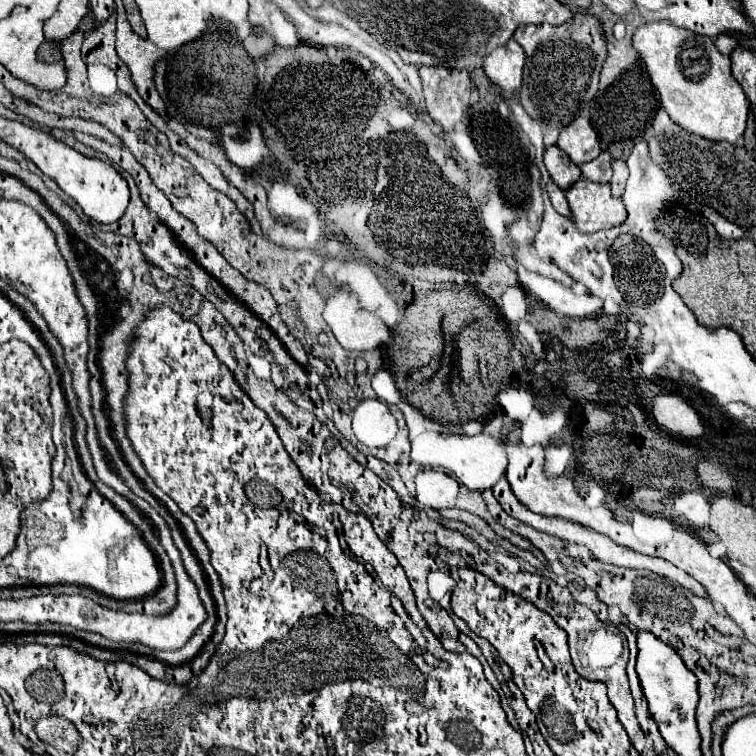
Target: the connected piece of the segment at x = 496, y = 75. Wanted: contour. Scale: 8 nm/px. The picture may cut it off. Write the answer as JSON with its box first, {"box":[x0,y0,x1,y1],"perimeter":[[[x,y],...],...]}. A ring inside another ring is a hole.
{"box":[483,38,525,92],"perimeter":[[[511,38],[505,46],[495,48],[483,58],[483,72],[491,80],[491,84],[497,84],[507,92],[515,92],[523,80],[523,64],[525,52]]]}

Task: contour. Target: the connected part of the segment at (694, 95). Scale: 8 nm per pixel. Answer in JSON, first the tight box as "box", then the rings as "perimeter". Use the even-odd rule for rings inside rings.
{"box":[631,20,749,142],"perimeter":[[[659,20],[641,24],[631,44],[641,56],[651,84],[675,124],[711,140],[737,142],[737,138],[743,136],[749,102],[739,82],[731,76],[729,58],[715,48],[709,36],[687,32],[669,20]]]}

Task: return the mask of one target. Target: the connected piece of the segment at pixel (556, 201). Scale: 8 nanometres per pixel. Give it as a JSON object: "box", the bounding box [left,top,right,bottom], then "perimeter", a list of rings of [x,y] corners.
{"box":[547,182,571,218],"perimeter":[[[549,182],[549,184],[547,184],[547,192],[549,192],[549,198],[551,198],[553,208],[555,208],[559,214],[571,218],[571,210],[569,210],[569,204],[567,204],[567,200],[565,200],[563,190],[561,190],[555,182]]]}

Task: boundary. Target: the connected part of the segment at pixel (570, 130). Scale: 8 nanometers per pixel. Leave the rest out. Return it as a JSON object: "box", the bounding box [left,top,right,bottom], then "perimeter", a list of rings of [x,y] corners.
{"box":[557,118,601,166],"perimeter":[[[575,118],[569,126],[565,126],[559,134],[557,146],[571,158],[573,164],[581,166],[599,156],[601,146],[595,130],[587,118]]]}

